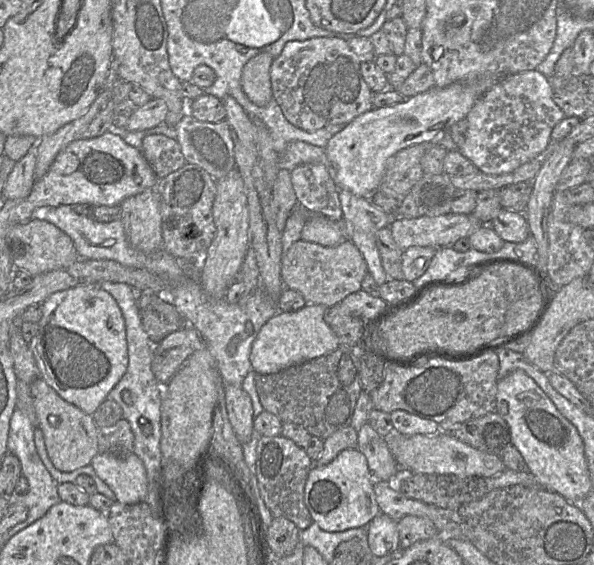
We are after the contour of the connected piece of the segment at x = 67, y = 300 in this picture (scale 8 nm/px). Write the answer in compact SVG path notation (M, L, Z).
M81 285L56 292L41 304L41 309L38 333L28 343L39 376L66 402L93 416L128 366L122 311L100 285Z

